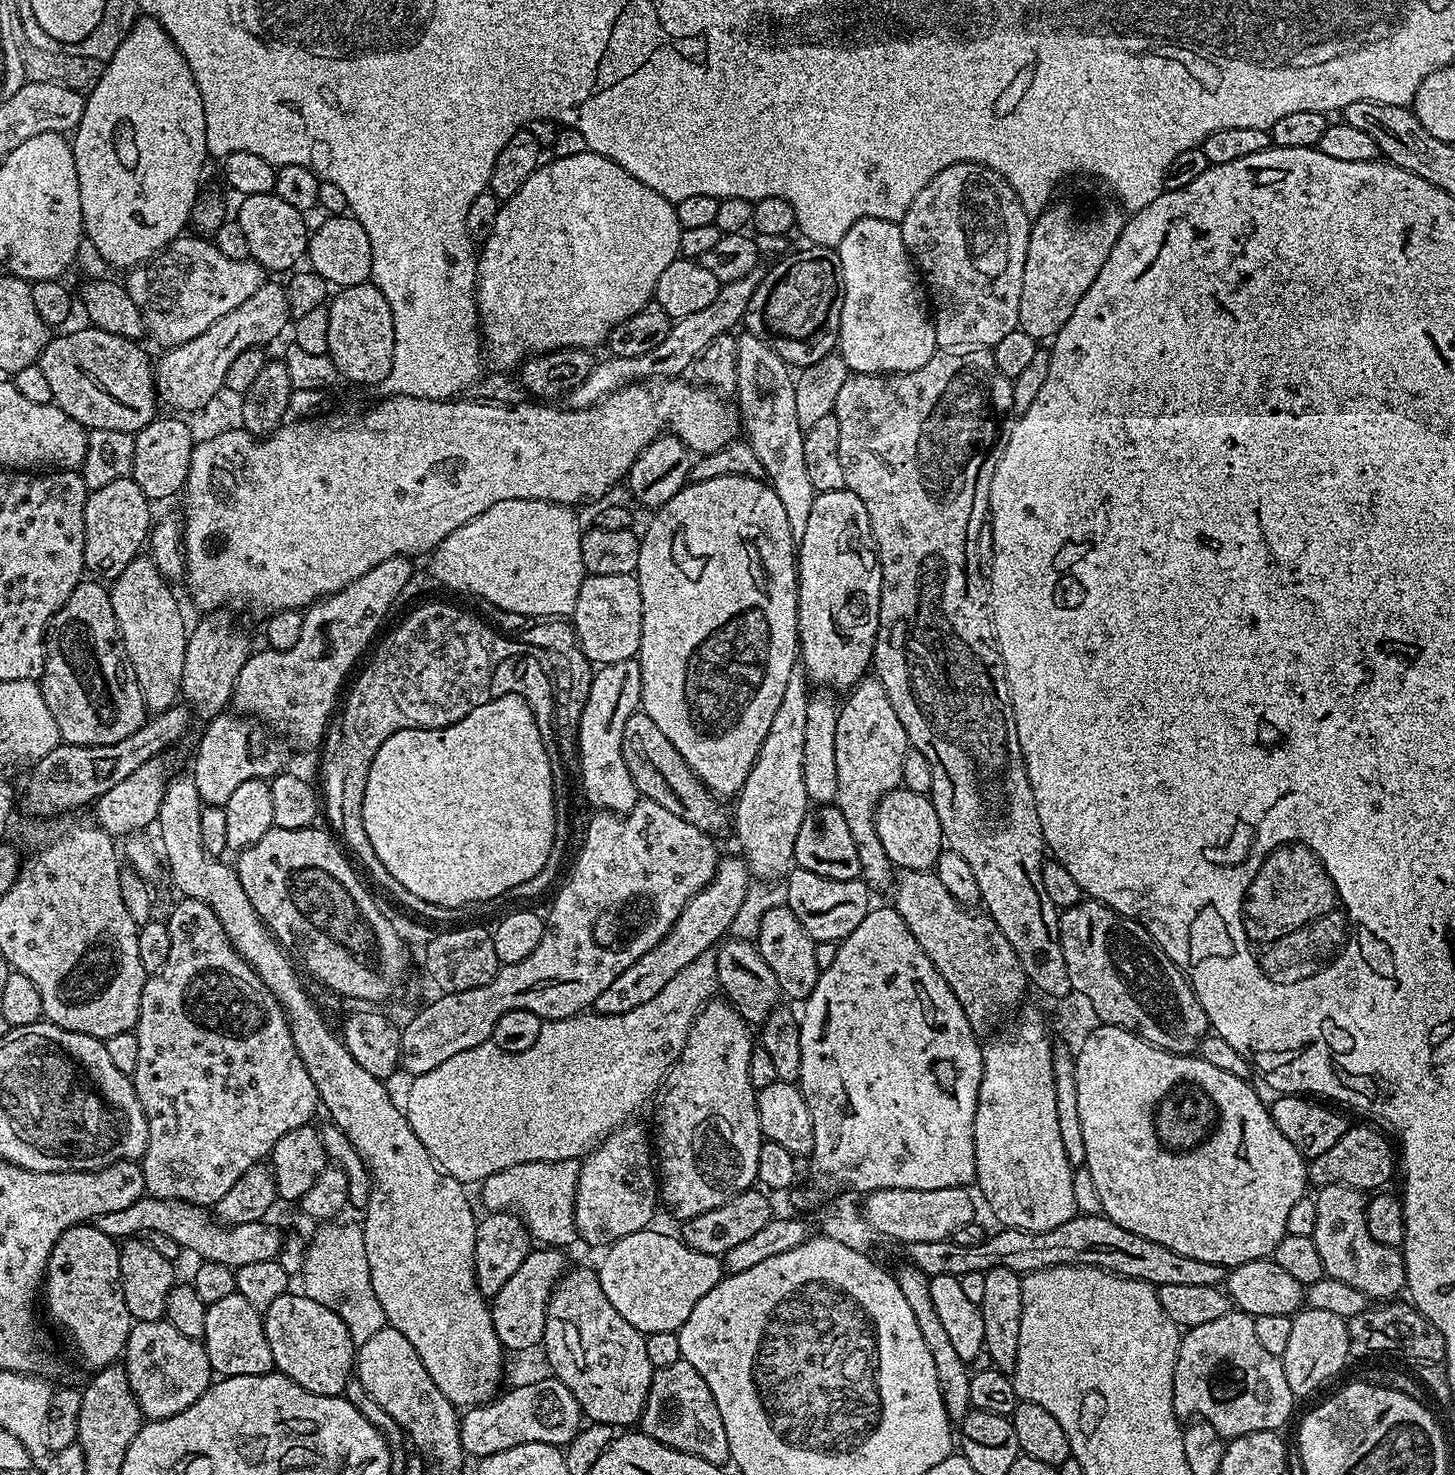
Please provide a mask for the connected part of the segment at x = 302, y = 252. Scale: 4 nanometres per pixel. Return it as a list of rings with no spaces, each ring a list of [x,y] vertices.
[[[275,192],[250,194],[239,201],[240,209],[234,212],[234,218],[250,246],[250,257],[255,260],[265,273],[284,272],[288,274],[305,259],[308,251],[310,224],[307,224],[305,213],[294,210],[287,202],[282,202]]]

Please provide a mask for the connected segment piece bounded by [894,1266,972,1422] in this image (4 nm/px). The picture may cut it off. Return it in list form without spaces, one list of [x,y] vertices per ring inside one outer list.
[[[905,1266],[895,1269],[898,1290],[906,1297],[906,1303],[910,1306],[915,1320],[918,1322],[918,1330],[922,1330],[922,1339],[926,1341],[926,1347],[930,1349],[930,1359],[934,1362],[934,1371],[938,1373],[938,1390],[942,1394],[942,1402],[946,1406],[948,1419],[959,1422],[967,1418],[972,1403],[970,1402],[970,1371],[969,1361],[963,1360],[954,1350],[946,1330],[942,1327],[942,1321],[934,1310],[934,1301],[930,1298],[930,1278],[926,1273],[918,1271],[917,1268]]]

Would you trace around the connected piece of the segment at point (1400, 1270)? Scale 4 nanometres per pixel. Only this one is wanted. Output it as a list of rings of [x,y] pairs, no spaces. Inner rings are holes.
[[[1331,1184],[1319,1189],[1314,1199],[1317,1208],[1317,1221],[1311,1236],[1314,1246],[1318,1246],[1318,1258],[1322,1258],[1325,1276],[1338,1282],[1346,1282],[1360,1290],[1364,1297],[1384,1302],[1396,1298],[1405,1291],[1404,1257],[1397,1249],[1382,1246],[1370,1238],[1366,1230],[1366,1196],[1359,1188],[1345,1184]]]

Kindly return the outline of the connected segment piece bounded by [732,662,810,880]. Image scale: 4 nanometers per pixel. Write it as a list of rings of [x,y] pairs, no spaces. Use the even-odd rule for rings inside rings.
[[[797,662],[790,670],[781,705],[774,712],[759,758],[737,793],[733,823],[742,846],[745,863],[757,879],[776,880],[793,865],[795,839],[802,826],[810,801],[803,781],[803,743],[806,740],[806,706],[810,695],[810,681],[803,664]]]

